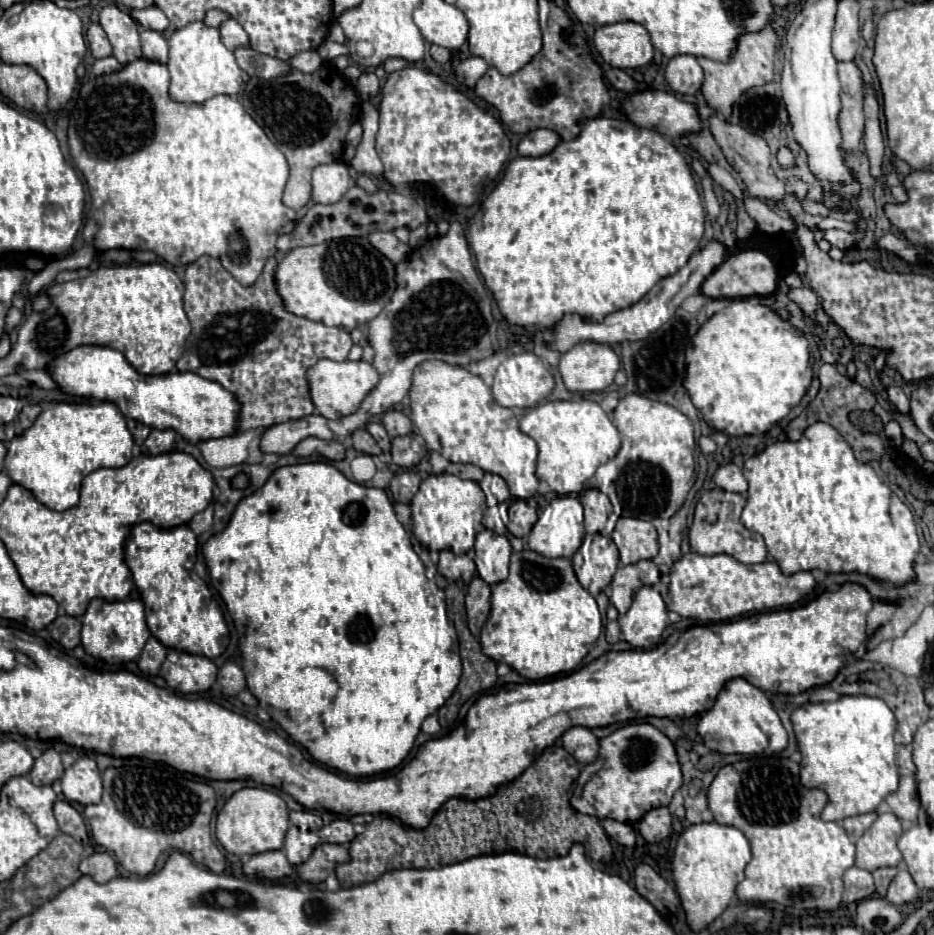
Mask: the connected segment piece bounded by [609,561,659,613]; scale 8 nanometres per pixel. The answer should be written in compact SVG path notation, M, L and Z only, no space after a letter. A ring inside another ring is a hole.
M639 561L633 565L623 565L617 569L611 581L611 603L619 613L625 613L631 605L633 593L645 585L653 585L659 581L659 571L653 561Z

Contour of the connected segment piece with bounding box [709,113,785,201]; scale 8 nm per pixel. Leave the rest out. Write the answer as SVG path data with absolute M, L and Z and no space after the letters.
M717 113L709 117L709 131L713 133L715 141L721 145L721 149L723 149L729 165L741 175L743 183L747 185L747 193L751 197L757 197L757 199L773 199L773 201L779 201L783 197L783 193L785 193L783 183L769 169L771 151L769 151L769 145L767 145L765 139L761 139L755 133L745 131L739 125L731 125L723 117L717 117Z

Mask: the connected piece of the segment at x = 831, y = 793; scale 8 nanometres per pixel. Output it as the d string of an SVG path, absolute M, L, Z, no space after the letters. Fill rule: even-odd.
M843 695L833 703L805 703L791 713L793 731L797 737L801 759L801 783L805 787L823 789L829 797L821 819L823 821L841 821L851 815L861 815L875 811L877 805L897 789L899 771L895 765L895 715L885 705L885 701L867 695Z

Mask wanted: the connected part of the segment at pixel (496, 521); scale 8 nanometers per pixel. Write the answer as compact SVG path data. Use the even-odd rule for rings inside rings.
M502 502L499 504L505 505L495 505L493 507L487 508L482 519L482 524L487 529L495 531L495 533L501 535L507 532L507 528L506 522L502 519L503 516L501 516L500 513L507 513L509 506L506 505L506 502Z

